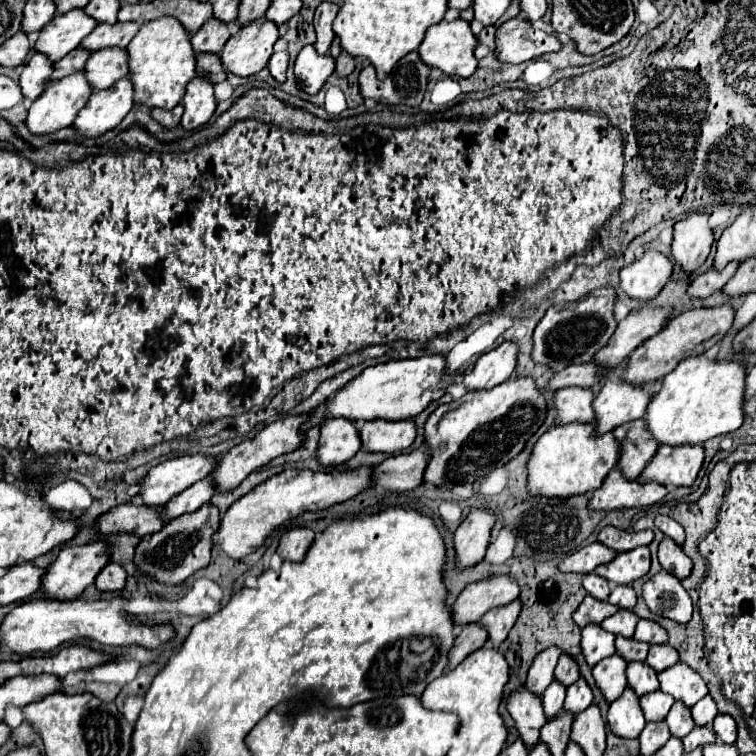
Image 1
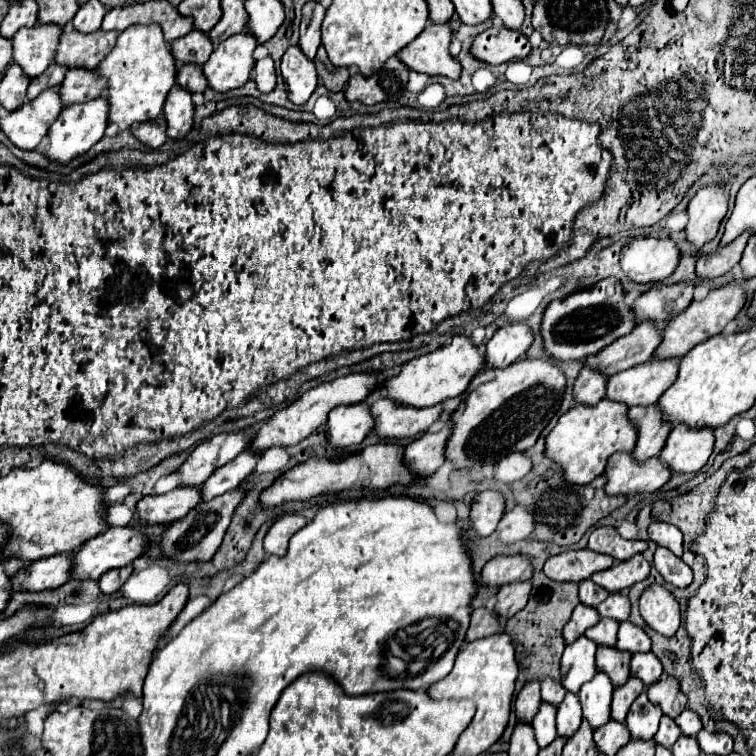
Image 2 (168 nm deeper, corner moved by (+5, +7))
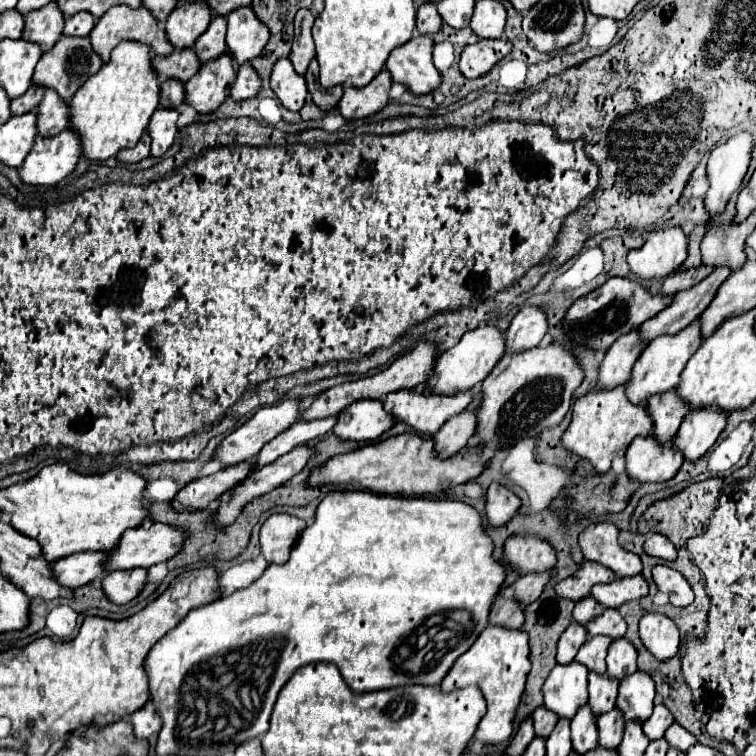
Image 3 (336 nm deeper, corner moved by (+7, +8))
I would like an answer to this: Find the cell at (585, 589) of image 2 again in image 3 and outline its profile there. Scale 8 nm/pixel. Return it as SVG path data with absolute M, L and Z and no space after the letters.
M586 597L576 603L576 607L572 611L572 619L580 625L586 625L588 619L594 619L596 615L602 615L602 613L604 613L604 607L600 607L592 597Z

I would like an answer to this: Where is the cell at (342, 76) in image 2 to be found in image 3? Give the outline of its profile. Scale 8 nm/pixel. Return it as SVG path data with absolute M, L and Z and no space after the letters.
M314 59L304 75L306 79L306 85L308 85L308 91L312 95L312 101L322 109L322 111L330 111L338 105L340 97L342 97L342 85L336 85L332 89L324 89L320 83L318 83L318 61Z

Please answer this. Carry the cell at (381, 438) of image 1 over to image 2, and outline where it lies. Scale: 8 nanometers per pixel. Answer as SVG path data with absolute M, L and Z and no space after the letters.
M380 398L370 406L374 418L374 432L380 438L414 438L426 432L432 422L438 420L442 406L432 408L412 408L394 404L388 398Z

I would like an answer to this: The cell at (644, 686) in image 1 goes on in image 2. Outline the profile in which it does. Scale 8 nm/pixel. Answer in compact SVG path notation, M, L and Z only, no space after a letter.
M630 676L630 680L626 680L626 684L622 684L622 688L616 688L614 698L612 698L612 718L618 722L624 722L630 704L642 692L644 692L642 680L638 680L636 676Z

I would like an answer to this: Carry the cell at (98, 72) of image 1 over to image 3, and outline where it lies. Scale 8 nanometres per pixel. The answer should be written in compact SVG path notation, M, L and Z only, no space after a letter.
M46 91L36 109L36 129L40 137L58 135L68 127L68 105L58 99L56 91Z

